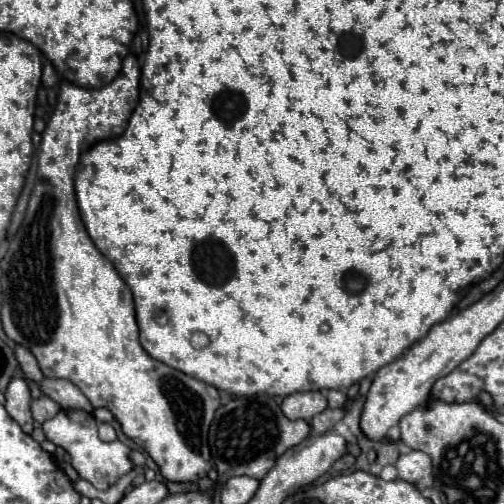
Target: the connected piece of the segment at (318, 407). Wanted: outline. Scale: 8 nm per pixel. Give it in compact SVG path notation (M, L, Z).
M322 392L290 394L280 404L286 418L290 418L290 420L306 420L306 422L310 422L312 416L320 414L326 406L328 404L326 404L326 398L324 398Z

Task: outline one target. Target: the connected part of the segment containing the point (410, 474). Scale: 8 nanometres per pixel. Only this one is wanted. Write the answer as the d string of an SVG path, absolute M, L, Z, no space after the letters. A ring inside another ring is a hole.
M412 450L408 454L402 454L396 462L398 478L414 484L418 490L426 490L432 486L432 460L428 454L420 450Z

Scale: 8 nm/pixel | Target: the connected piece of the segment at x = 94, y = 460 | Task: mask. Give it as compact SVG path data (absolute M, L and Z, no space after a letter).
M60 410L52 420L46 420L42 424L42 430L50 442L54 442L56 446L64 448L70 454L72 466L78 472L78 476L82 480L88 480L98 490L108 490L122 474L132 470L132 464L128 460L130 448L118 440L102 442L98 438L96 420L92 418L92 414L84 410Z

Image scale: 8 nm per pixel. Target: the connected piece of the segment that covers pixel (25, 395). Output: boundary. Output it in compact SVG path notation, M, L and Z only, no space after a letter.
M14 378L6 390L6 412L18 422L24 434L32 434L32 414L30 414L30 390L24 378Z

